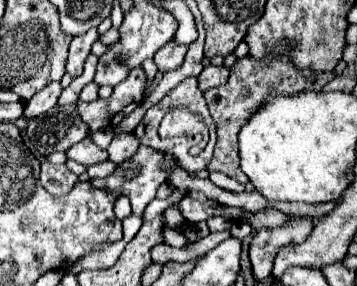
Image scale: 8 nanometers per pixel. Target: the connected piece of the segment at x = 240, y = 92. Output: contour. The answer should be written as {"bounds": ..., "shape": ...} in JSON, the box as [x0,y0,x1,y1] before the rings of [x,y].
{"bounds":[204,54,336,184],"shape":[[[270,54],[266,60],[254,60],[252,56],[246,58],[238,58],[236,64],[230,68],[230,78],[226,84],[218,86],[218,88],[210,88],[208,92],[204,92],[204,98],[208,102],[210,114],[218,126],[216,134],[218,134],[218,142],[212,154],[212,160],[208,162],[208,170],[216,170],[216,172],[224,172],[230,178],[236,178],[238,182],[246,184],[248,178],[238,170],[240,168],[240,156],[236,152],[236,140],[238,140],[238,132],[244,126],[244,122],[250,118],[252,112],[256,112],[256,108],[260,108],[260,104],[276,90],[278,94],[298,94],[302,90],[322,90],[332,78],[336,78],[336,72],[316,72],[316,70],[300,70],[296,68],[288,56],[284,54]]]}

